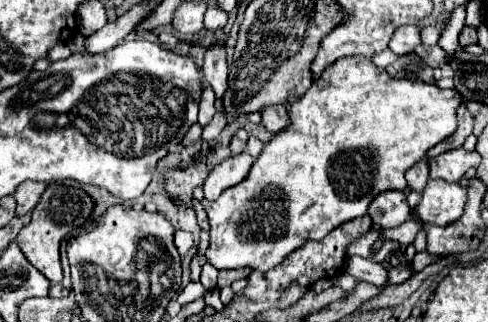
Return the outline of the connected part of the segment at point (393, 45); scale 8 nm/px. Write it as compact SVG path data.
M402 26L402 28L398 28L398 30L394 32L388 48L390 48L394 54L402 56L402 54L406 54L406 52L412 52L420 42L422 42L422 40L420 40L420 30L418 30L416 26Z

